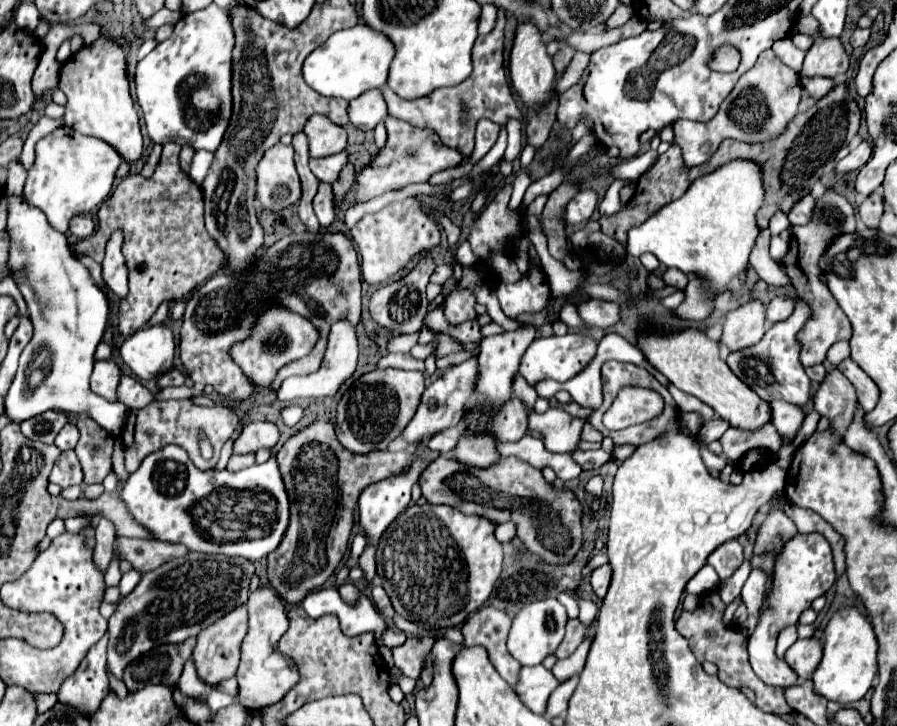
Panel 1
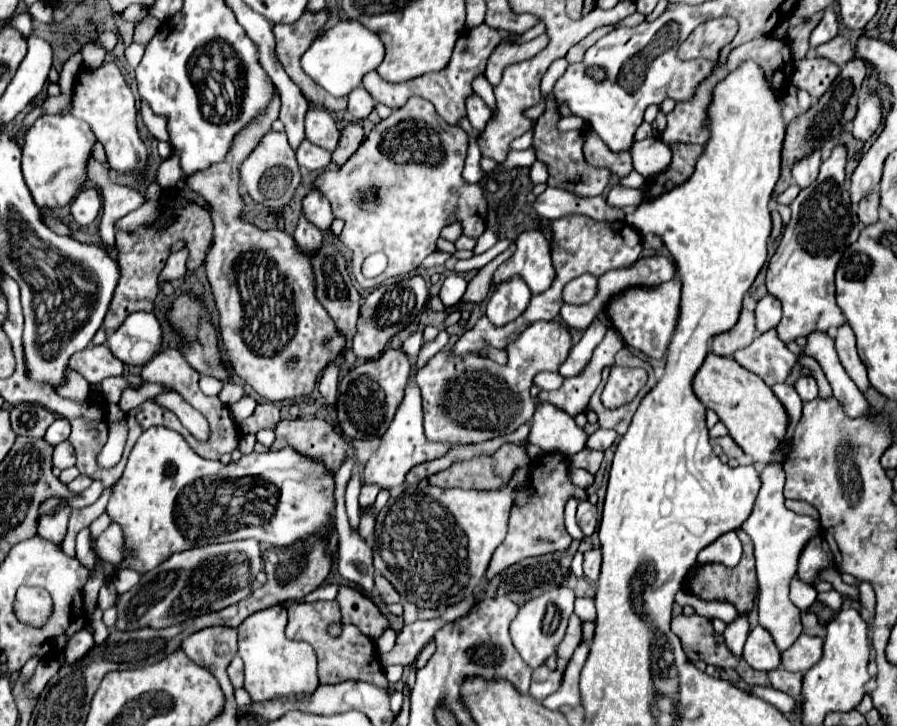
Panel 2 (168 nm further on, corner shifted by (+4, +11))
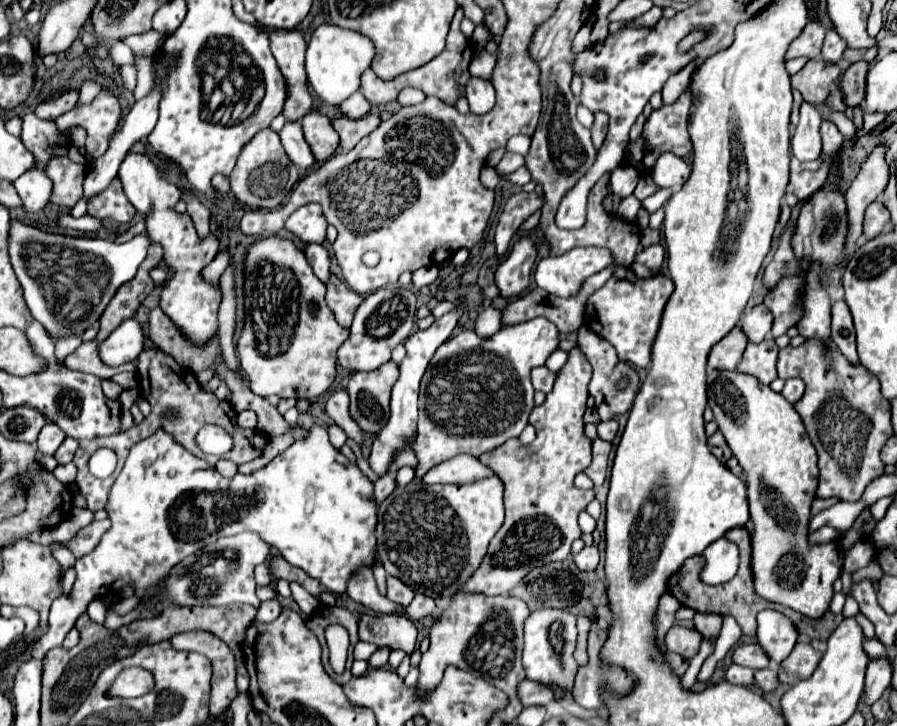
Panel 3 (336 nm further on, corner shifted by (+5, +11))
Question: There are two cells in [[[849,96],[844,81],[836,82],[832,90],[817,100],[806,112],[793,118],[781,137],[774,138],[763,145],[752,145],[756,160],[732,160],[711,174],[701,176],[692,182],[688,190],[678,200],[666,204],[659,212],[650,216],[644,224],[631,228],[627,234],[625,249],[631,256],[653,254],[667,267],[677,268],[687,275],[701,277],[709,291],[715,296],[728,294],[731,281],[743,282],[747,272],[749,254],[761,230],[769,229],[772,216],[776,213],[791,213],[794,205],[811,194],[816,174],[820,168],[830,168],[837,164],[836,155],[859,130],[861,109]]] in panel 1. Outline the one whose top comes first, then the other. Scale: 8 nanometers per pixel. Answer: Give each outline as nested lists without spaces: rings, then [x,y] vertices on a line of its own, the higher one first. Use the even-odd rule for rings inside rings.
[[[838,81],[809,110],[797,113],[781,137],[763,145],[752,145],[752,150],[756,152],[754,162],[761,170],[765,193],[762,207],[756,213],[758,229],[769,229],[770,220],[776,213],[791,213],[801,198],[811,194],[818,170],[837,164],[838,150],[857,135],[861,124],[861,109],[856,103],[849,96],[844,81]]]
[[[732,160],[692,182],[678,200],[666,204],[644,224],[631,228],[625,249],[631,256],[653,254],[667,267],[701,277],[715,296],[728,294],[731,281],[743,282],[749,254],[760,234],[756,213],[764,201],[762,173],[757,163]]]

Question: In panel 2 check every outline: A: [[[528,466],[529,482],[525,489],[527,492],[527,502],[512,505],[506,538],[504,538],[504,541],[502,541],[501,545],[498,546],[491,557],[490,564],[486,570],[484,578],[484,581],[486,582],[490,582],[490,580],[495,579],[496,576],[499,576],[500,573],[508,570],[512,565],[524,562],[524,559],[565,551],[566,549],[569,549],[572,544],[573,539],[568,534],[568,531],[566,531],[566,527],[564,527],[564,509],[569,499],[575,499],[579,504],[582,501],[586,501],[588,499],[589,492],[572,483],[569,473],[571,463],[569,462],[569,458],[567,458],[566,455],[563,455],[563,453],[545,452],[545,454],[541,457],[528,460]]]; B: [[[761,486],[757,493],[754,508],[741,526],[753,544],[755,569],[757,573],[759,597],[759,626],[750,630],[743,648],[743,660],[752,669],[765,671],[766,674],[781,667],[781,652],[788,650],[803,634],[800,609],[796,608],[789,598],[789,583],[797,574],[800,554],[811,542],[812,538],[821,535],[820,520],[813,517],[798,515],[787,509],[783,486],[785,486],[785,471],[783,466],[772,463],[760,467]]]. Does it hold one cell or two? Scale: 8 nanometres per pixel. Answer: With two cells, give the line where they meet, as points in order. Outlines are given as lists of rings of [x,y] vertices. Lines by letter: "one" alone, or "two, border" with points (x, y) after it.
A: one
B: two, border (759, 626), (768, 633), (773, 643), (781, 651)

